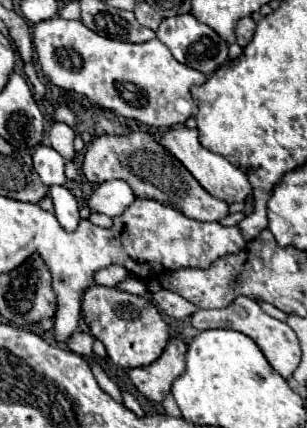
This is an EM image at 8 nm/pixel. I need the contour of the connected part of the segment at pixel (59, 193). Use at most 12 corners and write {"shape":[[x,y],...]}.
{"shape":[[52,186],[54,214],[66,232],[80,222],[76,198],[64,186]]}

